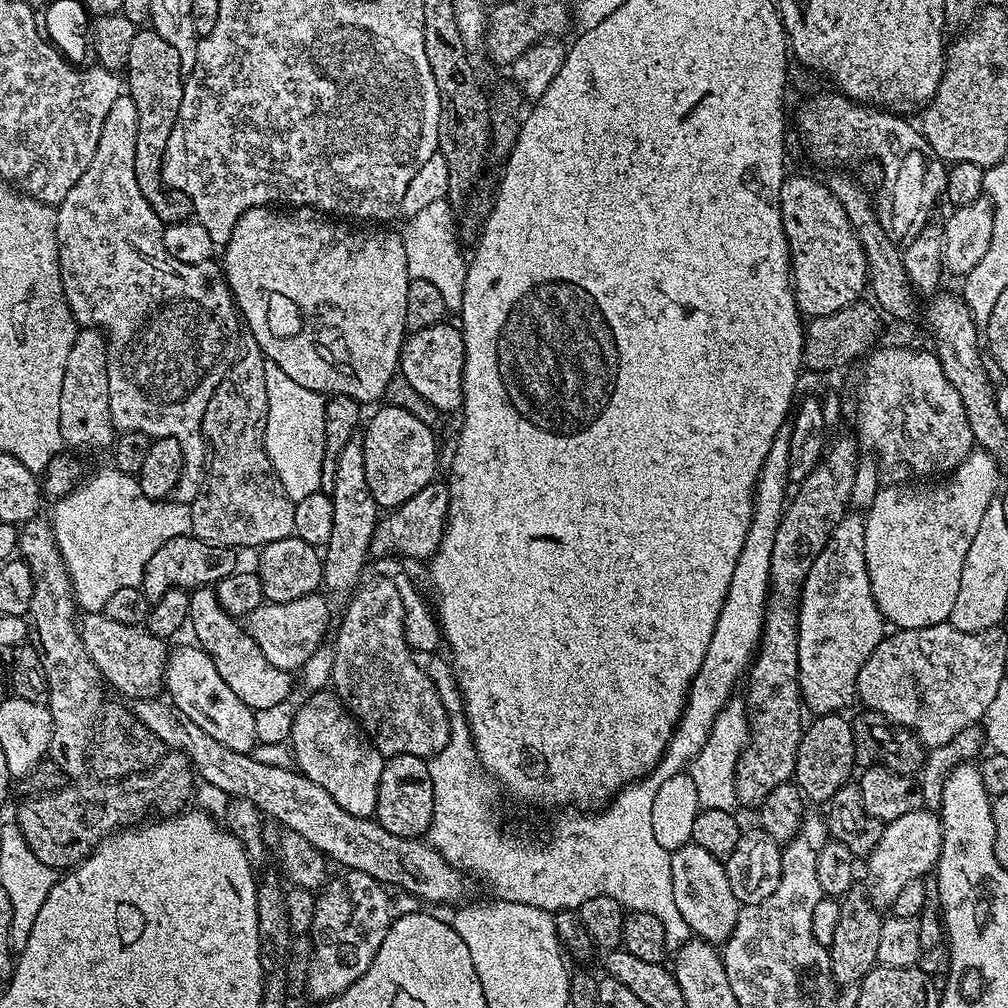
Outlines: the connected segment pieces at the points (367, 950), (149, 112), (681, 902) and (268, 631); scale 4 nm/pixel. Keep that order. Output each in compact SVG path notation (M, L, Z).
M344 870L341 876L333 875L323 888L319 889L314 906L312 923L312 961L308 971L306 996L313 1002L332 1000L340 996L374 962L382 938L393 922L390 892L370 874Z
M151 26L136 31L126 69L126 92L131 96L134 106L138 106L138 142L134 146L136 176L144 172L156 172L156 168L162 170L164 151L178 118L178 106L182 106L185 79L178 50L174 50L174 46L170 46L162 34L155 32Z
M689 842L672 852L670 878L674 881L674 902L682 918L686 918L693 937L723 946L730 934L734 934L742 906L738 898L734 898L734 890L730 890L730 878L726 878L722 861L714 858L710 850L702 850L702 846Z
M313 594L306 598L298 598L294 602L281 604L262 603L246 618L246 629L253 636L258 648L265 654L267 661L278 670L295 673L303 668L304 664L325 643L324 635L328 632L328 604L323 600L323 595Z

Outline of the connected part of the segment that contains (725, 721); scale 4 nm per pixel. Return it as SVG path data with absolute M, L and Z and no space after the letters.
M733 698L718 714L710 730L710 738L706 738L706 746L702 746L702 750L690 762L690 775L694 780L701 809L732 812L737 807L736 764L748 744L749 735L748 709L745 701Z

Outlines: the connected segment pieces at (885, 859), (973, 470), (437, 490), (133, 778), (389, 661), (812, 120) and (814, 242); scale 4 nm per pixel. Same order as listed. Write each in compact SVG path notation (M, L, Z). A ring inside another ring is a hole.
M927 807L914 810L910 814L902 814L902 818L894 818L884 825L882 838L878 838L878 846L874 846L871 856L867 857L868 876L872 879L870 887L870 899L877 908L881 910L891 909L894 898L898 898L898 893L906 887L906 882L919 880L927 877L935 869L940 861L940 847L944 837L944 827L940 824L940 817L935 811L928 812Z
M974 450L964 459L954 471L947 473L943 478L935 482L892 482L887 486L881 486L874 502L867 508L864 516L864 537L866 546L866 566L870 574L870 586L874 598L880 607L880 613L889 625L897 629L902 628L925 628L935 624L945 623L951 617L954 610L954 602L958 599L958 586L962 582L962 566L966 562L966 550L970 550L970 542L974 542L974 534L978 534L978 526L982 522L982 514L986 514L986 506L990 506L992 500L997 499L996 487L1000 484L1000 468L997 457L983 450Z
M447 483L428 484L408 501L402 502L401 505L377 519L376 529L372 535L371 555L390 556L395 553L398 556L409 556L412 560L431 561L444 537L449 506Z
M172 750L153 768L147 768L144 772L122 776L119 780L100 780L95 782L96 784L76 782L69 787L60 788L57 792L47 792L41 796L21 799L20 809L14 816L14 822L20 827L22 838L26 838L26 846L34 850L34 858L38 858L38 862L46 862L46 866L57 870L71 870L83 860L87 860L89 854L94 852L106 837L133 827L137 822L155 817L157 814L167 818L185 811L187 804L184 803L192 796L192 780L194 781L192 765L185 756Z
M392 578L361 583L347 601L348 609L340 620L334 643L334 670L331 687L345 708L356 717L372 745L386 758L398 754L414 754L430 758L442 746L446 746L450 726L446 710L438 698L434 682L423 672L407 644L403 630L403 606L401 595Z
M839 91L816 92L808 96L800 104L796 112L796 124L800 127L800 136L808 147L808 152L816 160L828 164L824 166L848 166L851 160L864 160L873 156L884 167L884 197L879 198L876 217L882 222L882 230L890 234L897 242L907 241L916 235L921 226L929 223L928 215L932 210L927 205L936 195L941 195L942 189L948 182L948 168L945 161L934 154L928 145L924 133L915 123L903 120L892 110L881 110L876 106L865 106L857 101L849 100Z
M789 175L780 191L782 226L792 259L792 290L805 317L834 314L861 299L868 283L866 254L858 234L842 210L842 202L830 194L823 179Z

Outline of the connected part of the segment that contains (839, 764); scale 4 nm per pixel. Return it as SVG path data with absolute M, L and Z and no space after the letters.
M820 714L807 725L798 746L798 762L794 773L794 783L809 801L832 799L843 784L849 783L857 771L856 738L852 734L852 724L843 720L840 714Z

